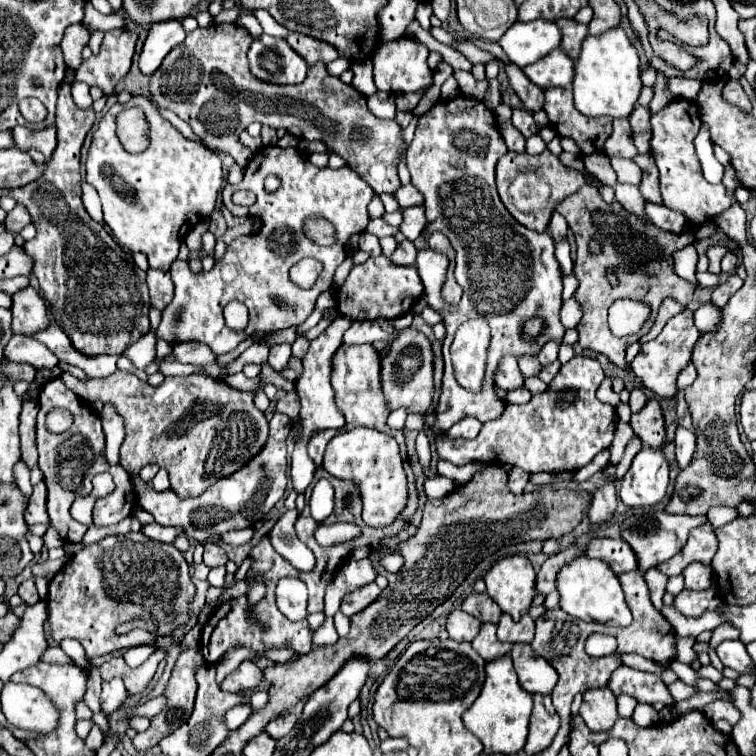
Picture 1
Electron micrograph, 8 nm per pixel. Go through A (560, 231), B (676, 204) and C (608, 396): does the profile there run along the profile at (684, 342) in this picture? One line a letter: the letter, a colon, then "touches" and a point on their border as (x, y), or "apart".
A: apart
B: apart
C: apart

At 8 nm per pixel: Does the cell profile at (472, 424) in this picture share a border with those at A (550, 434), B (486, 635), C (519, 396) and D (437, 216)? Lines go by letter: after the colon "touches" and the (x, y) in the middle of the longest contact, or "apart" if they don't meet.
A: touches (462, 437)
B: apart
C: apart
D: touches (462, 417)

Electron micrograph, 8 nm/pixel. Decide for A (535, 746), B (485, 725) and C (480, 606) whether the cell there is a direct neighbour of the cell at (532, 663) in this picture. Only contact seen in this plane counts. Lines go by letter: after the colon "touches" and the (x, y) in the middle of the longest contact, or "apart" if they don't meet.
A: touches (541, 694)
B: touches (517, 676)
C: apart

